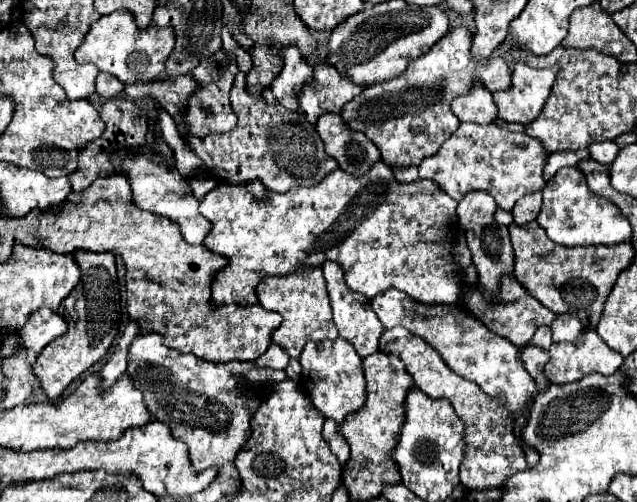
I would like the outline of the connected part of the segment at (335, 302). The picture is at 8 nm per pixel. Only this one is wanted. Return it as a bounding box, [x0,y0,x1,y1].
[322,261,384,357]

